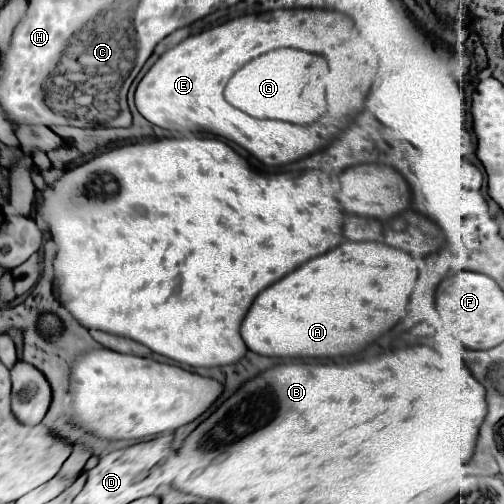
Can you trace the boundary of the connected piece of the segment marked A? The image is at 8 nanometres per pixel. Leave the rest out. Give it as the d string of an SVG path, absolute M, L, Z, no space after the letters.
M344 242L258 294L242 322L246 346L272 358L352 356L404 318L418 278L416 260L384 242Z

